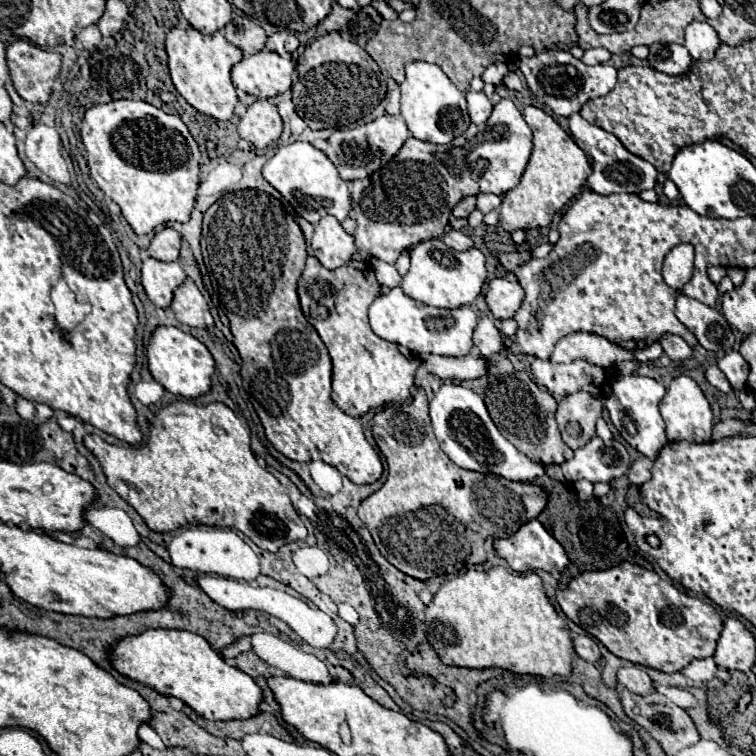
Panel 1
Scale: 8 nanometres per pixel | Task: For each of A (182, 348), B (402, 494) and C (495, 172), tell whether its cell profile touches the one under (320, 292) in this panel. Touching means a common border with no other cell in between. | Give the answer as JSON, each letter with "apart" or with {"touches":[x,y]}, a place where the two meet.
{"A":"apart","B":{"touches":[404,401]},"C":{"touches":[360,260]}}

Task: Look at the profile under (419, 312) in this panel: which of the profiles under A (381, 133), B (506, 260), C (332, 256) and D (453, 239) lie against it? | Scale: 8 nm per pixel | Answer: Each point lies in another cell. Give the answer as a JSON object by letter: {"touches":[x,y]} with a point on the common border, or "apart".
{"A":"apart","B":"apart","C":"apart","D":"apart"}

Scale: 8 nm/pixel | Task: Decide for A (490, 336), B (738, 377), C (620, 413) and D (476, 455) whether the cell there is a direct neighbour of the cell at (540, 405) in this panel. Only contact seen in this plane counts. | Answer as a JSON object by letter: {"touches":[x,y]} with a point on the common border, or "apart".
{"A":"apart","B":"apart","C":"apart","D":{"touches":[506,435]}}

